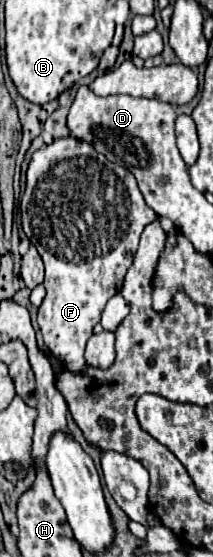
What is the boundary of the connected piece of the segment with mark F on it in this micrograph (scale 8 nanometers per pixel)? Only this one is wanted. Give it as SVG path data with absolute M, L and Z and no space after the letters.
M74 136L54 140L50 146L36 150L30 160L26 178L26 190L20 200L22 230L38 248L46 270L46 298L38 310L38 324L46 346L54 356L60 358L64 368L72 374L84 374L88 370L84 348L92 336L92 328L100 322L100 314L106 302L120 292L124 276L134 260L140 234L146 224L156 220L156 212L146 204L134 176L126 172L126 168L110 162L90 144Z

